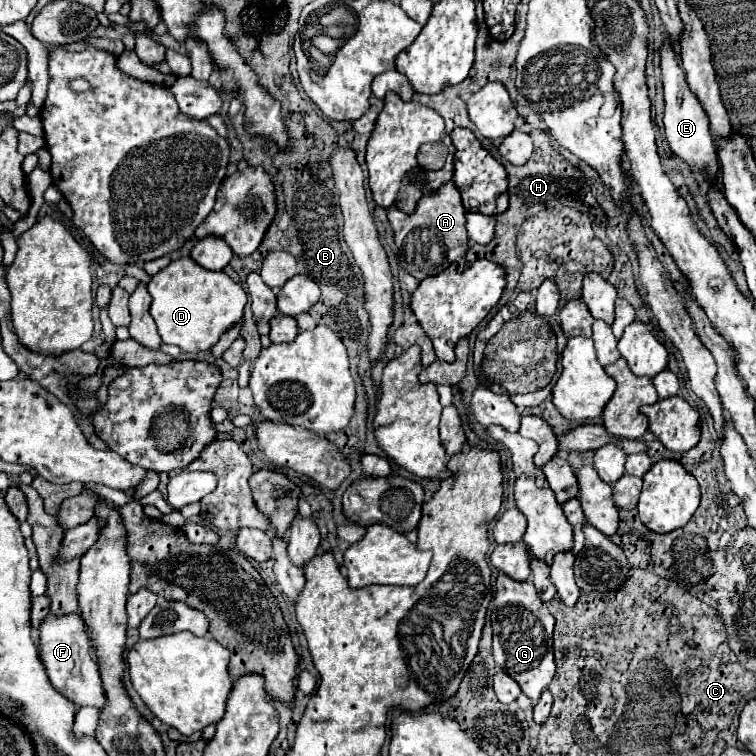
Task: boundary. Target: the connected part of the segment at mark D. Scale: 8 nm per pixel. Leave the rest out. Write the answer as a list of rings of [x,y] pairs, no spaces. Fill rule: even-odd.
[[[208,236],[198,240],[190,256],[192,258],[172,260],[164,270],[152,276],[148,282],[148,292],[152,296],[150,314],[158,326],[162,342],[176,344],[184,352],[204,352],[210,350],[220,336],[242,318],[248,298],[244,288],[226,272],[212,272],[224,270],[234,256],[222,238]]]

